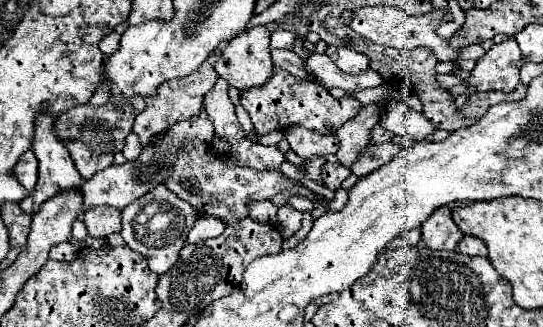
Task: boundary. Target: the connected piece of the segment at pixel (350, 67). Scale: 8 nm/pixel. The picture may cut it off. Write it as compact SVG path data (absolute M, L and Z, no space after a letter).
M329 44L325 54L337 64L337 68L341 68L347 74L359 74L359 72L369 70L369 58L365 54L349 50L349 48Z

